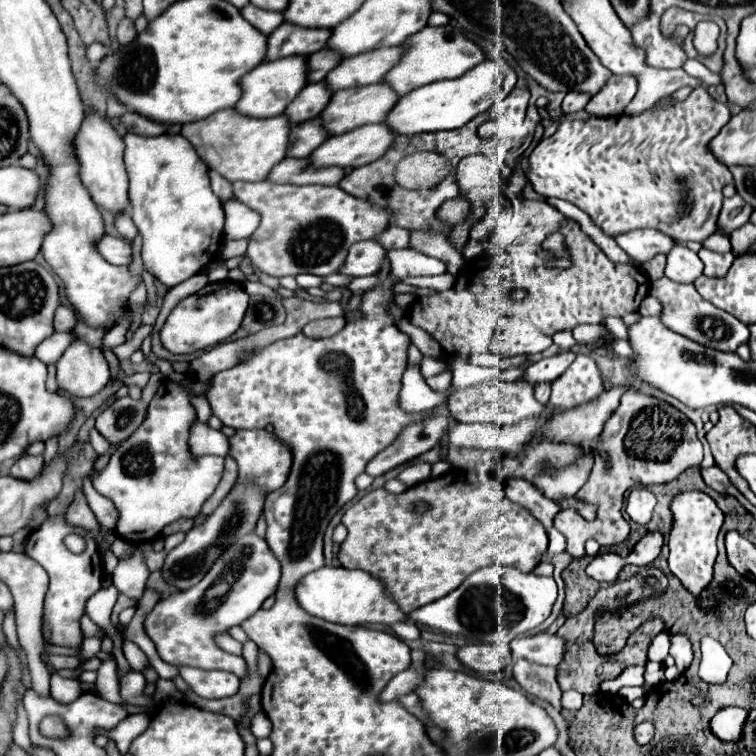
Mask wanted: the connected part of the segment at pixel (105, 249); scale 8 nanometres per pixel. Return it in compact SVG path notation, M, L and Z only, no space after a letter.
M104 235L104 237L98 241L96 249L98 249L98 253L100 253L106 261L110 261L110 263L114 263L114 265L130 265L132 249L130 249L130 245L128 245L124 239L120 239L120 237Z

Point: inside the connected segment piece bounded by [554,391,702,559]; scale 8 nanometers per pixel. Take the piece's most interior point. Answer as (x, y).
(632, 438)

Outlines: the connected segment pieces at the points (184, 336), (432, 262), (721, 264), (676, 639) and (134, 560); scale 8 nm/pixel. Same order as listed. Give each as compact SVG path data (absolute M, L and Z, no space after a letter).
M228 279L220 283L208 283L204 289L182 299L172 309L164 327L160 329L162 345L172 353L194 353L212 347L222 339L228 339L240 327L244 313L248 309L248 301L250 295L244 291L242 283L238 281Z
M412 247L392 249L392 251L388 251L388 259L392 265L392 273L398 279L404 279L408 275L414 277L414 275L442 275L442 273L446 273L446 265L440 259L418 253Z
M704 247L698 251L698 255L704 263L704 275L706 277L724 277L728 273L732 261L734 261L732 253L720 255L720 253L714 253L714 251L704 249Z
M672 635L670 655L674 657L678 671L686 671L688 665L692 663L692 645L690 645L688 637L684 637L684 635Z
M137 549L134 555L126 560L121 560L116 565L116 569L112 573L112 581L120 593L140 599L144 593L144 587L146 587L146 579L150 574L147 569L142 552Z

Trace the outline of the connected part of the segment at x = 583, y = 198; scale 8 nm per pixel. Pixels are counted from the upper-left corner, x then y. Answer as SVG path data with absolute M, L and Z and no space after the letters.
M696 87L686 101L670 103L668 99L662 99L644 115L616 115L606 119L594 117L588 121L562 123L554 135L544 137L530 153L530 171L526 181L540 195L574 203L610 237L652 227L668 233L678 243L702 243L710 235L720 233L718 217L724 201L722 189L724 185L732 183L728 165L716 161L708 147L708 143L720 133L730 117L732 115L724 103L714 101L704 87Z

